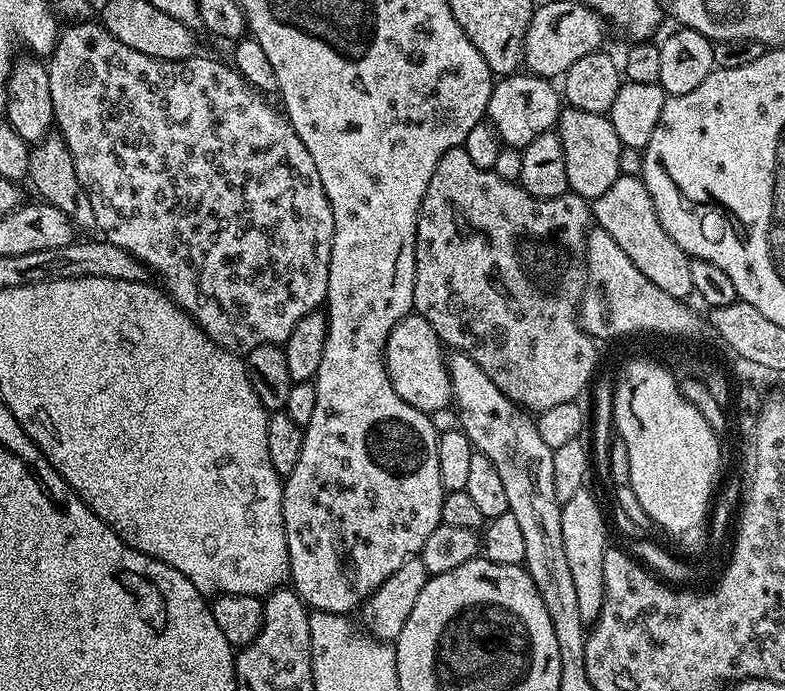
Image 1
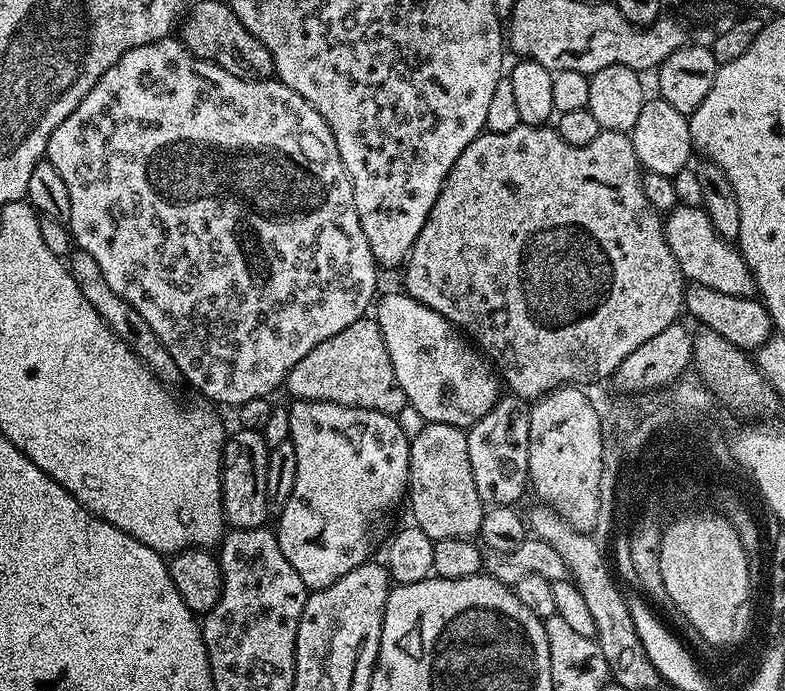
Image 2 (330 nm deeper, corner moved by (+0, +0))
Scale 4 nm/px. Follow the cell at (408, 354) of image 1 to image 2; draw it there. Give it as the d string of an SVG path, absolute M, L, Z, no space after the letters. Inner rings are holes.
M365 318L338 330L334 338L318 342L302 362L290 370L286 389L300 402L323 402L350 406L353 410L381 412L395 417L408 404L402 386L394 375L390 354L386 354L386 342L375 319Z

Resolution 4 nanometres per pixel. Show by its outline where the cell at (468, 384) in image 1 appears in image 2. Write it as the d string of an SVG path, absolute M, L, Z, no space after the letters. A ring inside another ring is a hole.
M403 290L388 292L383 296L384 293L375 301L374 319L382 330L386 354L390 354L394 375L398 378L398 386L402 386L406 394L408 404L418 414L422 414L424 421L429 424L449 424L465 430L471 428L502 395L502 384L493 365L461 335L456 325L442 318L442 314L430 310L430 306L422 306L422 302L410 298Z

